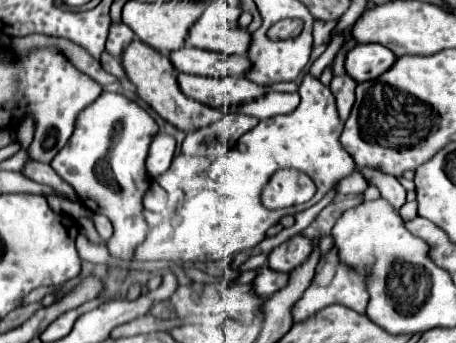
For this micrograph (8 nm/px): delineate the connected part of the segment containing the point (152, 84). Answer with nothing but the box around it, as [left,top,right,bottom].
[122,39,222,131]

